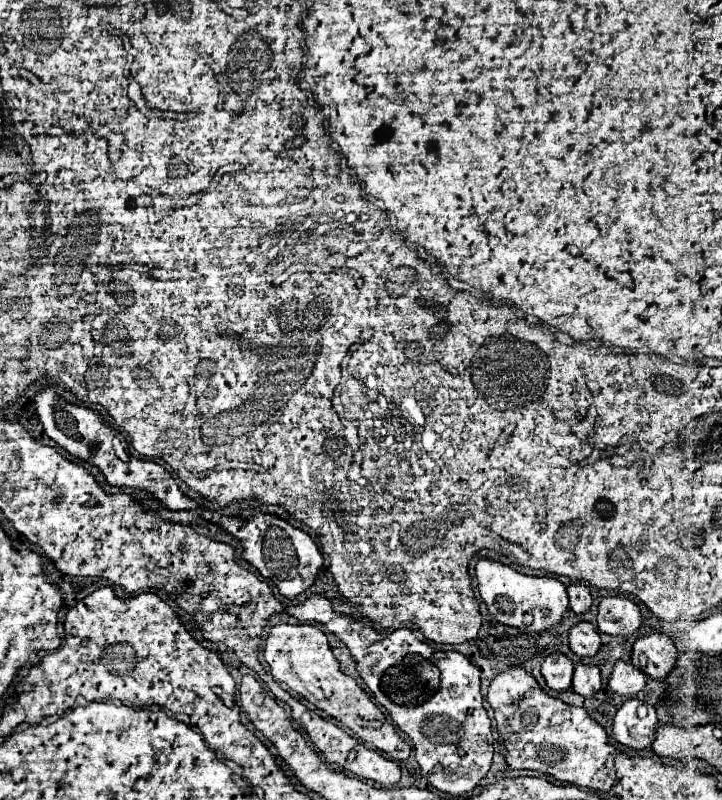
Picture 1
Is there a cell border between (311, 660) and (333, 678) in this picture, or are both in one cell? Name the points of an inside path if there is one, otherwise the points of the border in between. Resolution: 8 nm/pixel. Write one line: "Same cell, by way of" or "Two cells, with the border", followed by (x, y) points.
Same cell, by way of (318, 672)

